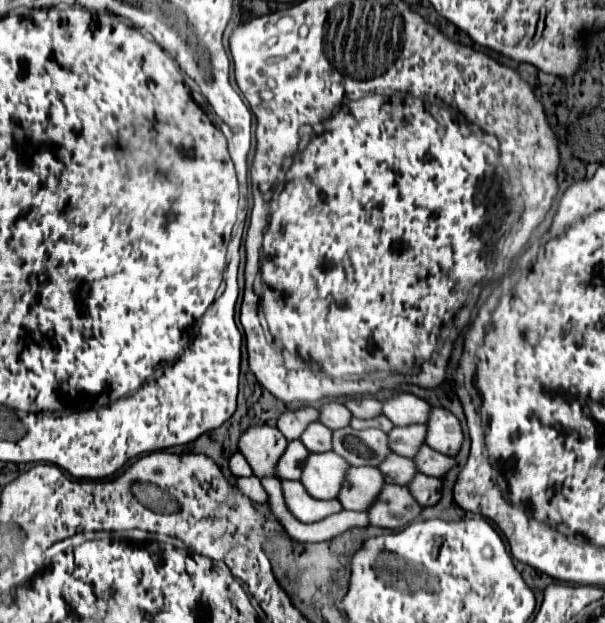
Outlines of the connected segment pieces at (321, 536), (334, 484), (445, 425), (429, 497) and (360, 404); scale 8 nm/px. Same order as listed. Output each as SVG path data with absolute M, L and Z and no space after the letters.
M262 478L262 486L270 496L272 512L282 522L286 532L298 542L324 542L340 536L350 528L366 528L370 524L366 512L348 512L348 510L332 514L314 524L304 524L296 516L292 516L292 512L286 508L278 478Z
M310 454L302 466L302 484L310 496L332 500L342 488L346 468L350 468L350 464L338 454Z
M432 408L428 420L426 444L442 454L456 456L462 448L462 442L464 442L464 434L460 420L444 408Z
M416 474L418 478L414 478L408 488L412 490L412 494L416 496L416 500L422 506L434 506L440 496L442 496L442 480L440 478L430 478L424 474Z
M372 396L362 398L362 400L346 400L344 406L352 412L352 416L358 416L358 418L364 418L364 420L382 414L382 402L378 402Z

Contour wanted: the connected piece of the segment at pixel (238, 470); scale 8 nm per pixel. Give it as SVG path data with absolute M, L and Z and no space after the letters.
M240 452L230 458L230 470L232 470L234 476L252 476L254 474L250 464L246 462L246 458Z

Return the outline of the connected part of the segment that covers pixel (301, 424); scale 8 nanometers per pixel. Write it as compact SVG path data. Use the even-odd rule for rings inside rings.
M300 408L294 412L286 412L278 420L278 430L286 436L286 440L298 440L308 424L318 422L320 414L316 408Z

